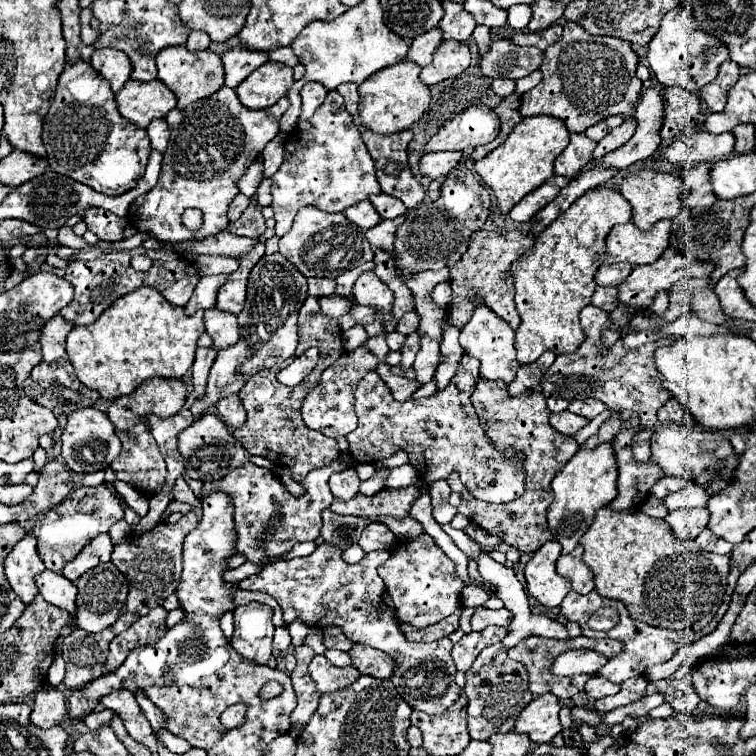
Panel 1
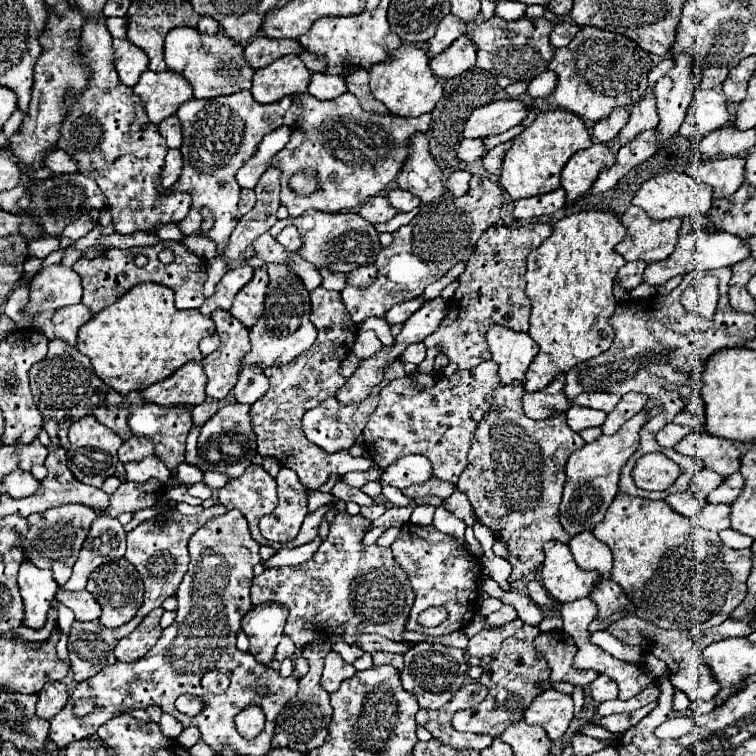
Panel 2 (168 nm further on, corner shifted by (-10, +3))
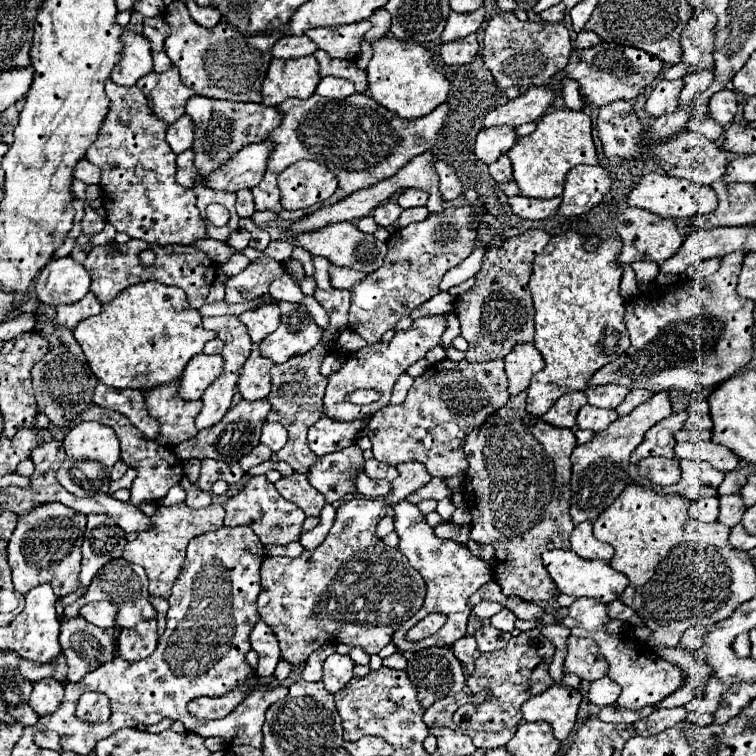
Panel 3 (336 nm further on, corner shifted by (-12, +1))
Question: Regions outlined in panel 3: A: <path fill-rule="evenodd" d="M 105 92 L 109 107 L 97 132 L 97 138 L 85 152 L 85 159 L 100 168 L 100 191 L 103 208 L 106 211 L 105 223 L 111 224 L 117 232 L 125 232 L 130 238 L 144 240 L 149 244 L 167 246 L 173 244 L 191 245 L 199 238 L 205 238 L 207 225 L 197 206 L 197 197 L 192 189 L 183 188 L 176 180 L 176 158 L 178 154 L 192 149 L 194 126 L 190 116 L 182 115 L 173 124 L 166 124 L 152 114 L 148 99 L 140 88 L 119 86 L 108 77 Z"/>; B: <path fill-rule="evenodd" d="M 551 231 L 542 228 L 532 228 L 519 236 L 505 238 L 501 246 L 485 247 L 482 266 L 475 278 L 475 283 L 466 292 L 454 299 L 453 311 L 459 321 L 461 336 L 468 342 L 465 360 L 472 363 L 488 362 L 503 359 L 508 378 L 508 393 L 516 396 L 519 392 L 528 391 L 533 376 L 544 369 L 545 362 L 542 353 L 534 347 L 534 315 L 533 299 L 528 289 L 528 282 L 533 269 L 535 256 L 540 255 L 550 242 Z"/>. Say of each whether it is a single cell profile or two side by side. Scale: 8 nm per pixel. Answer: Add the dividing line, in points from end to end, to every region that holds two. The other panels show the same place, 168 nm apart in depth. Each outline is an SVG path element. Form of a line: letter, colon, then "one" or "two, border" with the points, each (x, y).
A: two, border (169, 125), (166, 128), (164, 138), (176, 155)
B: two, border (532, 342), (523, 341), (516, 343), (503, 356), (503, 359)

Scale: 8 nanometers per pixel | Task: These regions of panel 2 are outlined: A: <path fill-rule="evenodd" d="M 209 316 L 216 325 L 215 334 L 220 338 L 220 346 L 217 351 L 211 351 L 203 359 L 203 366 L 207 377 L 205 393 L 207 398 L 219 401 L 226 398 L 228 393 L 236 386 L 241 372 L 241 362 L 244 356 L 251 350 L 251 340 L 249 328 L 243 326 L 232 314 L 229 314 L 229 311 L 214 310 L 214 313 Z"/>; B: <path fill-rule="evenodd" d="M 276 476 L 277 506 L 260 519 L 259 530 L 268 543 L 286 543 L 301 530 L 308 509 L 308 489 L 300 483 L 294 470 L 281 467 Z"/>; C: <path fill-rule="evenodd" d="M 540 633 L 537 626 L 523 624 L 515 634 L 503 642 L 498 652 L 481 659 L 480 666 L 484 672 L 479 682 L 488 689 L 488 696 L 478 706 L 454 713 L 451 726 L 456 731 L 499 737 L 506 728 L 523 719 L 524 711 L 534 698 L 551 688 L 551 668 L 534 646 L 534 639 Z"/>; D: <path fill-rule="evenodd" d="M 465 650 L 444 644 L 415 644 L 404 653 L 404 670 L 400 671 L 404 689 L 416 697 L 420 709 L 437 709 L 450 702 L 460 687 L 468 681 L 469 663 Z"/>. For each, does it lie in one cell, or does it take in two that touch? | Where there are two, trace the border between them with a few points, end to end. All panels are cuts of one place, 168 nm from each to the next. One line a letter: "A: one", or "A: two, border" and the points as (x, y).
A: one
B: one
C: one
D: one

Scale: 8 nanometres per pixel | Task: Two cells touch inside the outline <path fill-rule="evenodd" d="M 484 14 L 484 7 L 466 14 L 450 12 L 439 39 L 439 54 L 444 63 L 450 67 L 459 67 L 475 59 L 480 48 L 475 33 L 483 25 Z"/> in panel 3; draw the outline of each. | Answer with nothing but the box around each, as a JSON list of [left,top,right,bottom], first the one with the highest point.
[[439,7,484,43],[440,34,479,67]]

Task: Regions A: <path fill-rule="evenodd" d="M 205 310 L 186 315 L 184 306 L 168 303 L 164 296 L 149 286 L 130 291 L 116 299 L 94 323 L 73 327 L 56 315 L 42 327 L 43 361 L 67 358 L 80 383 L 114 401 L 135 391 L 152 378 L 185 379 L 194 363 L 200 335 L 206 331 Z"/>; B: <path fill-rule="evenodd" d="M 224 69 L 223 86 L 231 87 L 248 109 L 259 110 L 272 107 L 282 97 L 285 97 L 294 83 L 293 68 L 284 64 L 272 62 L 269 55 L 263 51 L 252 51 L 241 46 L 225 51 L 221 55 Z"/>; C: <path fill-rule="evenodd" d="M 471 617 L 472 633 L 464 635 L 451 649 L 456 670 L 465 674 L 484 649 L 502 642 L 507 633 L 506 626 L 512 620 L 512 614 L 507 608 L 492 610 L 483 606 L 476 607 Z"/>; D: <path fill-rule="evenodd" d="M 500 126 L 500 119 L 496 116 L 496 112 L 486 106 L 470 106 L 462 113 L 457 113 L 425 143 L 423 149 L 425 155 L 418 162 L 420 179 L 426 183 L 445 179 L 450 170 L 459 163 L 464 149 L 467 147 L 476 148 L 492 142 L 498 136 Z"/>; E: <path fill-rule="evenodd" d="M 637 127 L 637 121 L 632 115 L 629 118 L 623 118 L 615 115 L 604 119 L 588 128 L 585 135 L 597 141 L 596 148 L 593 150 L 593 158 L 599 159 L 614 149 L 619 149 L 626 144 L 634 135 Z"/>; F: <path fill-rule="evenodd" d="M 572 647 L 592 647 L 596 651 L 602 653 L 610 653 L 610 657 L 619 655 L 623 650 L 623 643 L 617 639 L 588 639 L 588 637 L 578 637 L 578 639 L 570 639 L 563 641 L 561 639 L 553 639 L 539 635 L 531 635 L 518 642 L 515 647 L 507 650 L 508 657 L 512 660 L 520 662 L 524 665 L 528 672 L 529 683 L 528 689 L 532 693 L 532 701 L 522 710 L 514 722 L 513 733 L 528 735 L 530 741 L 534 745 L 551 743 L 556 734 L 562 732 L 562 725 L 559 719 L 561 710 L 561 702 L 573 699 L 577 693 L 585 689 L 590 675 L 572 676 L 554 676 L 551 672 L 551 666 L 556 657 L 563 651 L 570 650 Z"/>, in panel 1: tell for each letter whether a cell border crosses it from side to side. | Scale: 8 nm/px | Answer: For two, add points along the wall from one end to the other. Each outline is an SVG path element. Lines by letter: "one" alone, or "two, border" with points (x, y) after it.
A: two, border (73, 327), (65, 341), (67, 357)
B: two, border (268, 60), (260, 64), (235, 90)
C: two, border (505, 626), (489, 625), (480, 630), (472, 631)
D: two, border (461, 152), (459, 150), (438, 150), (425, 154)
E: two, border (624, 120), (610, 130), (597, 142)
F: two, border (533, 697), (545, 692), (551, 692), (561, 701)

